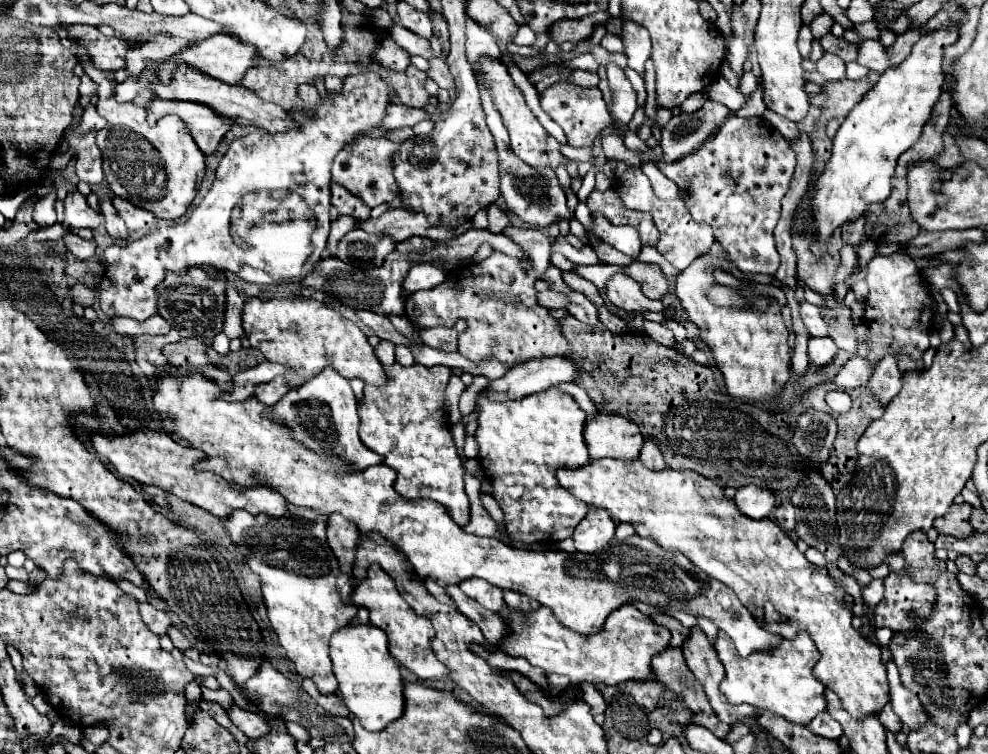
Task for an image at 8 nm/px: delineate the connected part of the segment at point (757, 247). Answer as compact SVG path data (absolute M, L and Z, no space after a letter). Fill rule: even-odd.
M731 115L717 135L709 141L705 141L697 151L691 155L667 163L661 157L651 157L651 153L637 151L641 163L655 163L659 171L677 183L681 191L681 199L687 203L689 213L701 221L713 227L715 239L723 245L729 259L743 271L743 273L767 273L773 275L779 267L779 253L775 249L773 229L781 217L781 199L789 189L789 181L795 169L795 153L789 145L789 141L763 117L739 117Z

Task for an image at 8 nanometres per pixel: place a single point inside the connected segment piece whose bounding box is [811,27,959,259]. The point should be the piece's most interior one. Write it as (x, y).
(886, 122)

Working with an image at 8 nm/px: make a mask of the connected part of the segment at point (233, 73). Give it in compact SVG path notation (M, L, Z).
M213 35L179 55L185 63L231 85L239 85L249 67L257 63L257 49L231 35Z

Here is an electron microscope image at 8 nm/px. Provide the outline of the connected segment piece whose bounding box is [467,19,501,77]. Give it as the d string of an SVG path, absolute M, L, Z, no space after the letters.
M467 19L467 59L477 77L479 77L481 57L497 61L501 57L501 51L497 47L497 41L485 29L481 29L475 21Z

